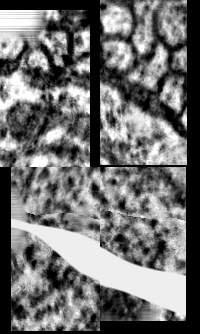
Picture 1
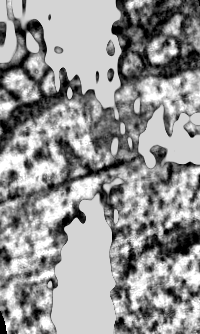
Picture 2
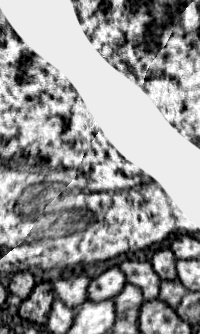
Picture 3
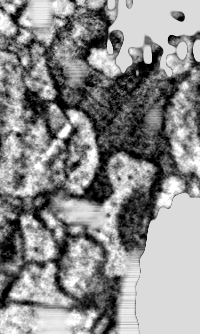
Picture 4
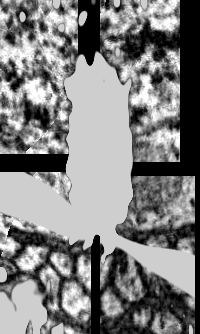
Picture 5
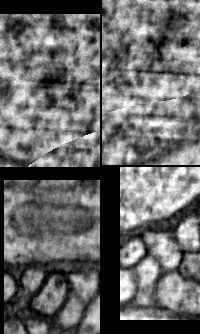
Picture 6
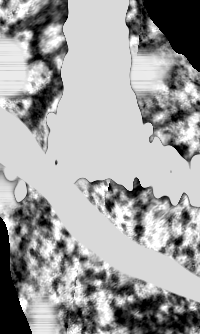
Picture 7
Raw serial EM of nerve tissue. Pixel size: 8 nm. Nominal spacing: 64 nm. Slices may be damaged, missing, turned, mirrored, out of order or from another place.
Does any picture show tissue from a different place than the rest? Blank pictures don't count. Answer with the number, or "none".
4

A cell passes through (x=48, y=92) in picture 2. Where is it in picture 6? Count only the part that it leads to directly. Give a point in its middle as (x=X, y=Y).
(x=131, y=253)

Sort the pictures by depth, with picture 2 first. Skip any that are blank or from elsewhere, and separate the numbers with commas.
2, 5, 6, 3, 1, 7

